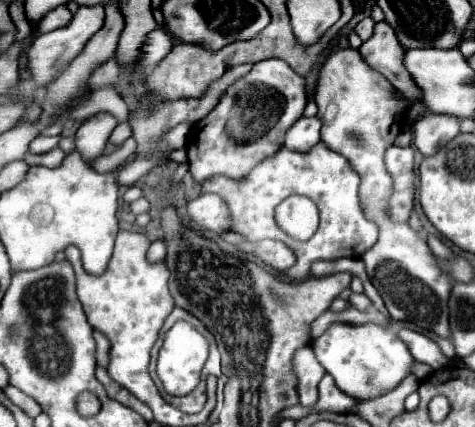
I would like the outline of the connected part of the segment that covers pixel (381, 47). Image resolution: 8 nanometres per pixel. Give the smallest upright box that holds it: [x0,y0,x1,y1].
[358,22,422,102]

